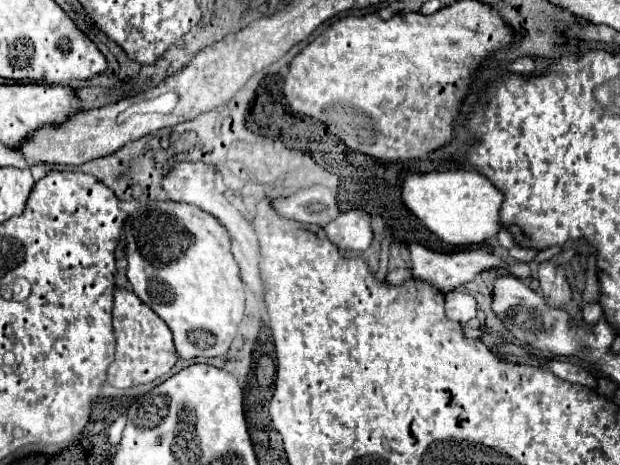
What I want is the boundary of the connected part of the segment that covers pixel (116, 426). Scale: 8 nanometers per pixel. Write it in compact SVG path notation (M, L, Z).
M126 414L121 415L118 419L111 425L109 429L108 446L109 449L115 448L122 437L122 432L126 426L127 416Z

